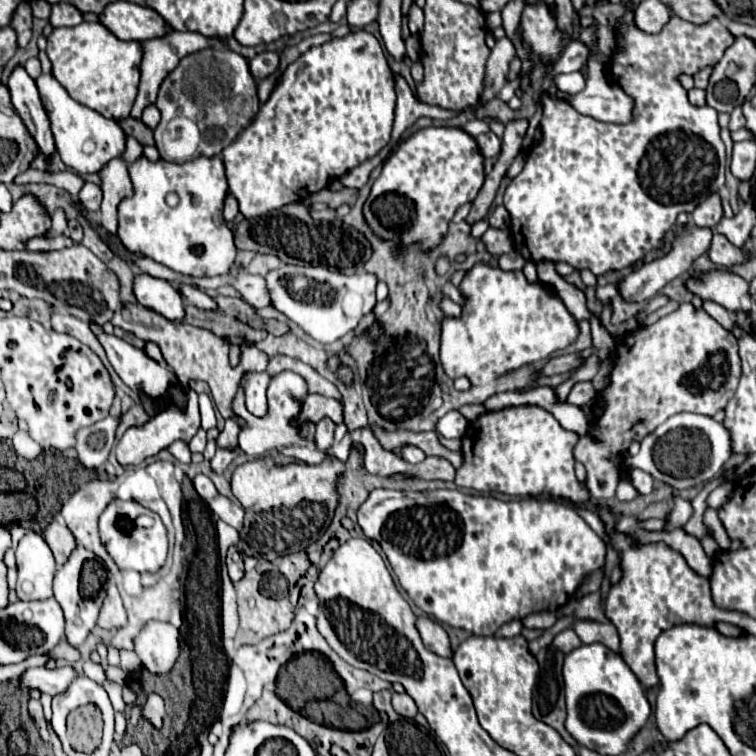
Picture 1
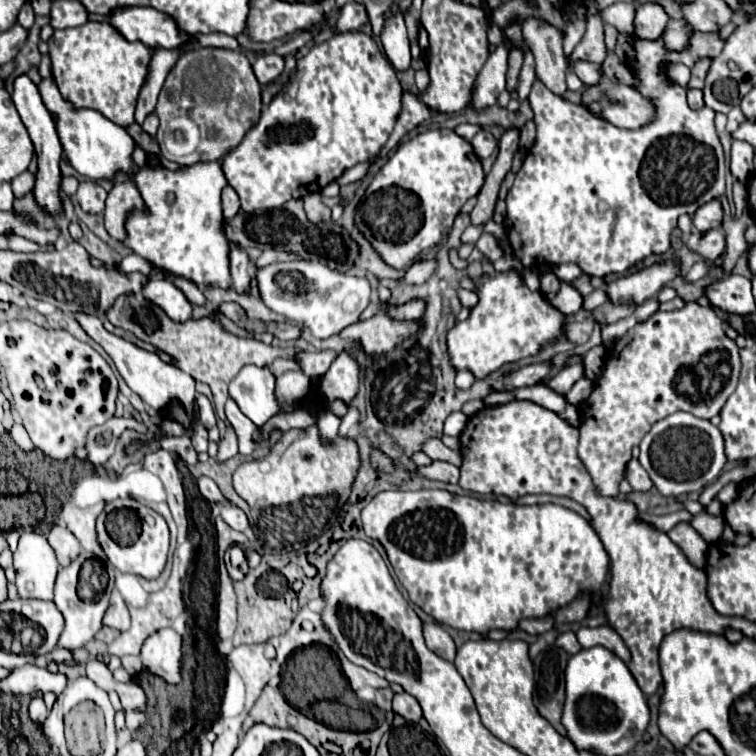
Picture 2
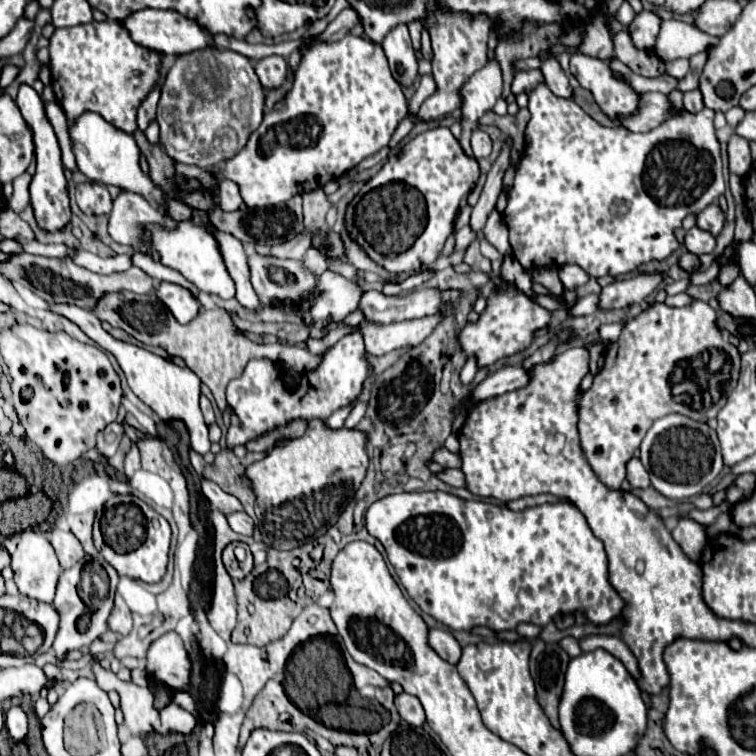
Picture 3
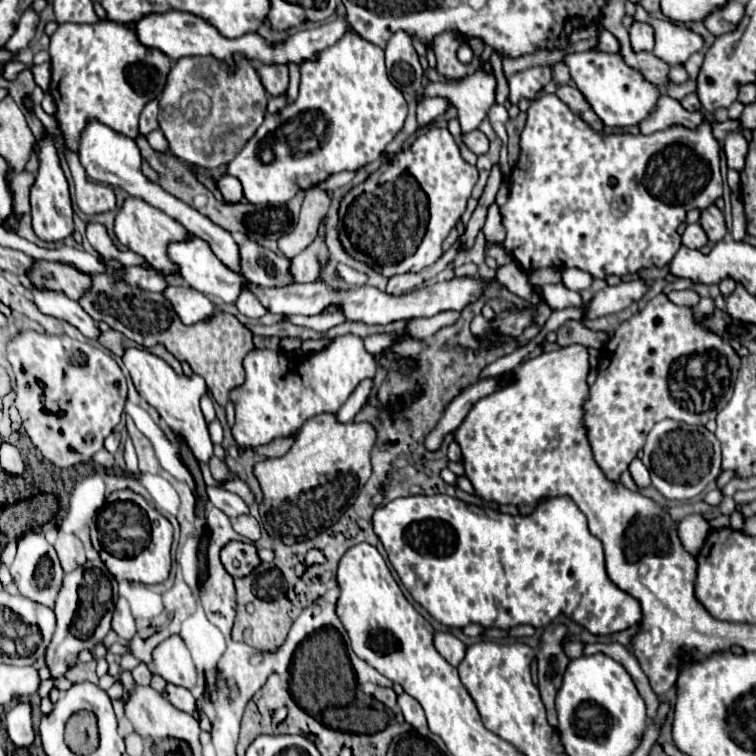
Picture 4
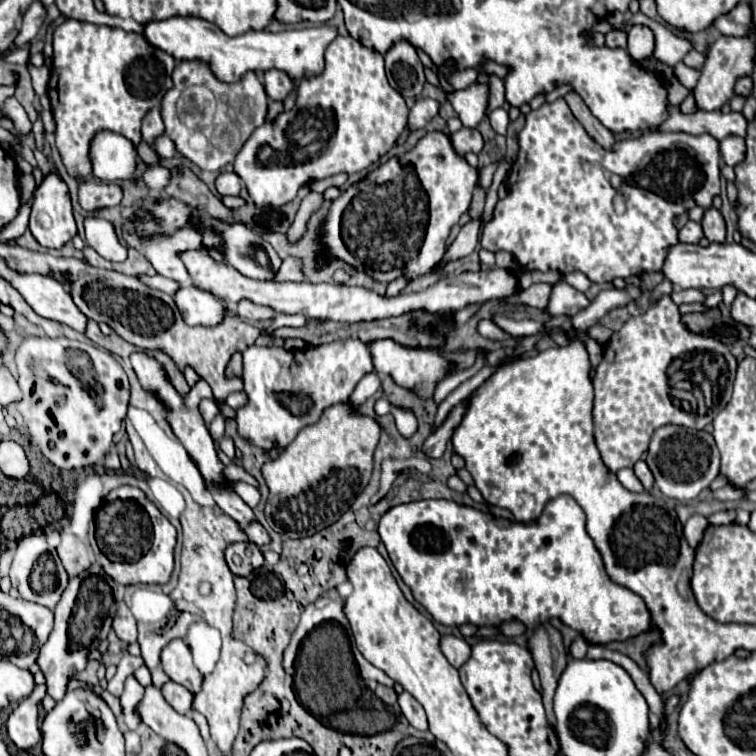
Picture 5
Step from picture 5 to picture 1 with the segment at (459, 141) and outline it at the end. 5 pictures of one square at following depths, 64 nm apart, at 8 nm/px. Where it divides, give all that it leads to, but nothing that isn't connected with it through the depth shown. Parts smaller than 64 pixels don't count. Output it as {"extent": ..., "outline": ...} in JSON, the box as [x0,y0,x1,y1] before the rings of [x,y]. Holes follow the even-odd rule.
{"extent":[478,132,502,158],"outline":[[[486,132],[486,134],[480,134],[478,138],[478,144],[480,144],[480,150],[486,158],[492,158],[492,156],[498,156],[500,154],[500,148],[502,148],[502,140],[494,134],[494,132]]]}

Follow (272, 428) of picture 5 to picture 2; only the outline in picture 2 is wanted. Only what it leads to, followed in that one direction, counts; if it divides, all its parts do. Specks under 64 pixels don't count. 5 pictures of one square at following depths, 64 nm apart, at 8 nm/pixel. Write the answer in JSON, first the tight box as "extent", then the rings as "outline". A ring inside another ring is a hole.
{"extent":[216,348,358,462],"outline":[[[358,348],[346,350],[342,352],[334,364],[330,366],[330,370],[322,376],[318,390],[322,392],[322,398],[326,402],[332,402],[336,398],[342,398],[346,404],[356,396],[358,392],[358,364],[356,360],[350,356],[350,352],[356,352]],[[244,366],[230,384],[230,396],[258,426],[264,426],[274,414],[280,412],[274,398],[274,376],[268,368]],[[230,428],[230,430],[224,434],[224,438],[218,442],[218,456],[216,456],[216,460],[218,460],[218,462],[226,462],[228,458],[234,458],[236,454],[238,454],[238,442],[236,442],[234,430]]]}

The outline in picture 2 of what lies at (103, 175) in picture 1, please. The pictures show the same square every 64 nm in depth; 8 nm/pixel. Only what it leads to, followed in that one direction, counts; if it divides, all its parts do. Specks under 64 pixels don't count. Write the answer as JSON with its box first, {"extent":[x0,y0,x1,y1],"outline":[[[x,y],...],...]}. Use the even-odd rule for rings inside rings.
{"extent":[104,172,138,240],"outline":[[[116,172],[104,210],[104,226],[116,240],[122,240],[122,234],[126,234],[122,222],[126,222],[126,210],[130,210],[130,206],[138,206],[138,190],[126,174]]]}

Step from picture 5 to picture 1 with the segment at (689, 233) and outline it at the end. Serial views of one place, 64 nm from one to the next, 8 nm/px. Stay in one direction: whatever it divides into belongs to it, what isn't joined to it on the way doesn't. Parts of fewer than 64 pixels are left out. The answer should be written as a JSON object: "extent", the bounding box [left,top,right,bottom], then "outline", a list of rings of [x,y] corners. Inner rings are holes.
{"extent":[708,234,748,268],"outline":[[[714,234],[708,256],[714,264],[718,264],[722,268],[730,268],[734,264],[744,264],[748,260],[748,252],[744,252],[744,248],[738,248],[732,242],[728,242],[726,236],[722,236],[722,234]]]}

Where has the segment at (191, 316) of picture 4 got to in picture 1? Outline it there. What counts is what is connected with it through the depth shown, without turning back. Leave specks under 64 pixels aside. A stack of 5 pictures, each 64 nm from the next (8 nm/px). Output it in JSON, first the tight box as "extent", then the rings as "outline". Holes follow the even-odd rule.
{"extent":[134,272,184,320],"outline":[[[138,272],[134,276],[134,296],[140,306],[154,310],[166,320],[182,320],[184,316],[180,292],[166,280]]]}

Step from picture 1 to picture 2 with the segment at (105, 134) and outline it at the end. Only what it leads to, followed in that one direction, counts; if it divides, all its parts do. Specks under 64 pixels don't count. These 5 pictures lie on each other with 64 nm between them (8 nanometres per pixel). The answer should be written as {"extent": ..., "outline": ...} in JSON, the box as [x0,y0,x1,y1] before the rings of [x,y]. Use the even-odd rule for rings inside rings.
{"extent":[38,78,134,180],"outline":[[[42,78],[38,90],[42,94],[44,106],[50,110],[50,114],[54,114],[54,124],[62,144],[62,154],[78,174],[92,180],[98,178],[112,180],[116,172],[126,172],[130,178],[134,176],[134,162],[130,162],[130,150],[134,150],[134,140],[122,126],[110,122],[96,110],[72,106],[72,102],[62,98],[52,78]]]}

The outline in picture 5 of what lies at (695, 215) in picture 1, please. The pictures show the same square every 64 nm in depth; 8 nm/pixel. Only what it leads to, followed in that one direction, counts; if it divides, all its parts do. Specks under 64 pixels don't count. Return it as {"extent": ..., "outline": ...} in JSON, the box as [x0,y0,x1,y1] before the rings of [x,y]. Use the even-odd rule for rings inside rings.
{"extent":[702,206,726,242],"outline":[[[714,206],[706,208],[704,218],[702,218],[702,228],[704,228],[704,236],[708,238],[708,242],[724,242],[726,238],[724,218]]]}

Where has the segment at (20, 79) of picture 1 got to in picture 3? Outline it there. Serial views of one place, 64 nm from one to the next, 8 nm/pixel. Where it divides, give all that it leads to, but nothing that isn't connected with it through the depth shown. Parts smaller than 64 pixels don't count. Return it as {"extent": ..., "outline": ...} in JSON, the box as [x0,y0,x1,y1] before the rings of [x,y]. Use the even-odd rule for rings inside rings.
{"extent":[16,84,70,230],"outline":[[[20,84],[16,104],[18,104],[28,128],[32,130],[34,148],[36,148],[38,166],[36,166],[36,174],[34,174],[32,184],[30,184],[30,196],[32,196],[32,206],[34,206],[36,220],[46,230],[60,230],[70,222],[70,204],[68,204],[68,190],[66,190],[66,178],[64,178],[64,166],[62,166],[62,158],[60,158],[58,138],[54,134],[54,128],[52,128],[50,120],[46,118],[44,102],[32,86]]]}

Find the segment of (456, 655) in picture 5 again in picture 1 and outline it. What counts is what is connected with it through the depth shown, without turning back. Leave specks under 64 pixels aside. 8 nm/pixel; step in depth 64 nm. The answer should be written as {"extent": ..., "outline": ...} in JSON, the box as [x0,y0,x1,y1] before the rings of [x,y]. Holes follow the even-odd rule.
{"extent":[416,616,452,656],"outline":[[[418,616],[416,618],[416,630],[424,642],[424,646],[438,654],[438,656],[452,656],[452,650],[450,650],[450,642],[448,642],[448,634],[444,632],[444,628],[434,622],[434,620],[428,620],[426,616]]]}

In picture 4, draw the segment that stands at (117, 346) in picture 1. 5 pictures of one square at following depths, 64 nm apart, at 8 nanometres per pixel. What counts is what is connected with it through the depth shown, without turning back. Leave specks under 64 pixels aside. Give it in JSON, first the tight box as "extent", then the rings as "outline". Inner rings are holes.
{"extent":[28,286,212,462],"outline":[[[28,286],[28,290],[32,290],[34,300],[36,300],[40,312],[50,314],[50,316],[60,318],[60,320],[66,320],[66,322],[70,322],[72,326],[76,326],[86,338],[98,340],[98,336],[100,336],[98,322],[94,322],[92,316],[86,314],[78,302],[74,302],[74,300],[66,298],[64,294],[58,294],[58,292],[54,292],[54,290],[40,292],[40,290],[36,290],[34,286]],[[126,348],[126,352],[122,354],[122,362],[130,372],[130,378],[138,390],[138,394],[158,410],[160,418],[164,424],[168,424],[176,434],[180,434],[186,444],[190,446],[190,450],[194,452],[196,460],[200,462],[208,462],[212,456],[212,440],[208,434],[208,426],[206,420],[202,416],[200,410],[200,396],[206,394],[206,382],[202,376],[198,374],[176,374],[162,358],[150,354],[144,348]]]}

